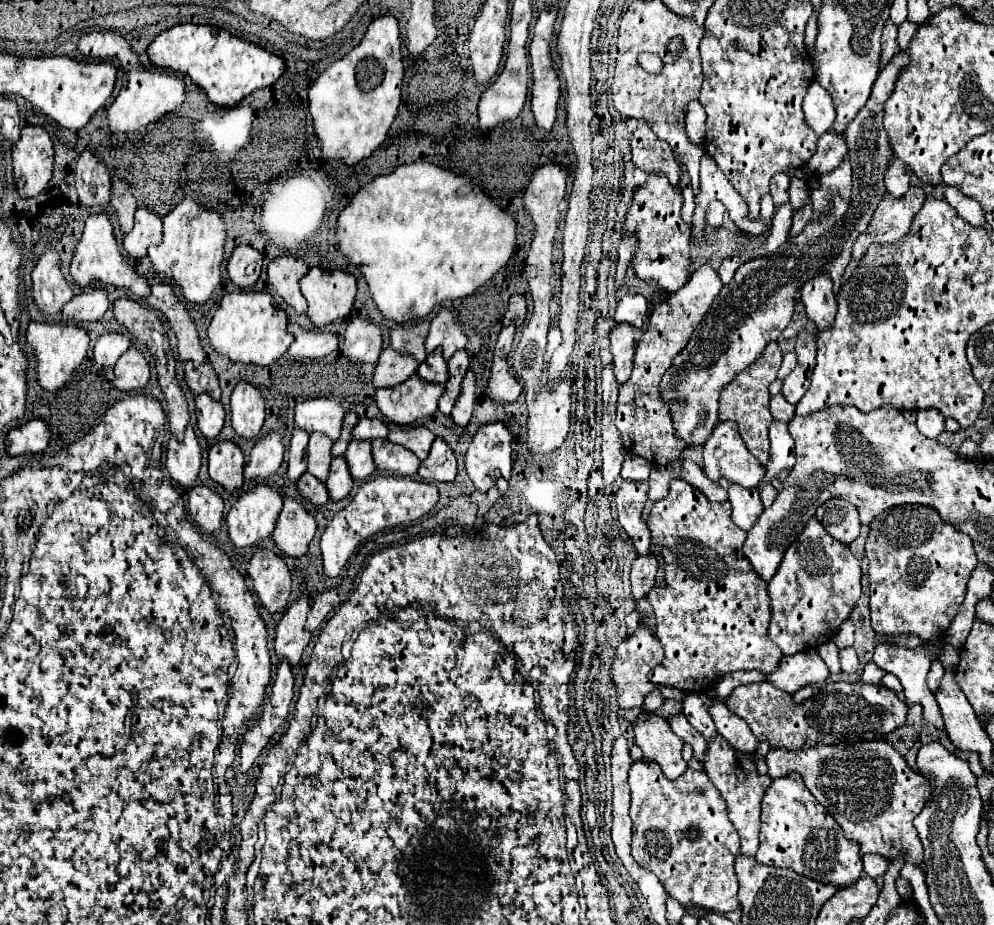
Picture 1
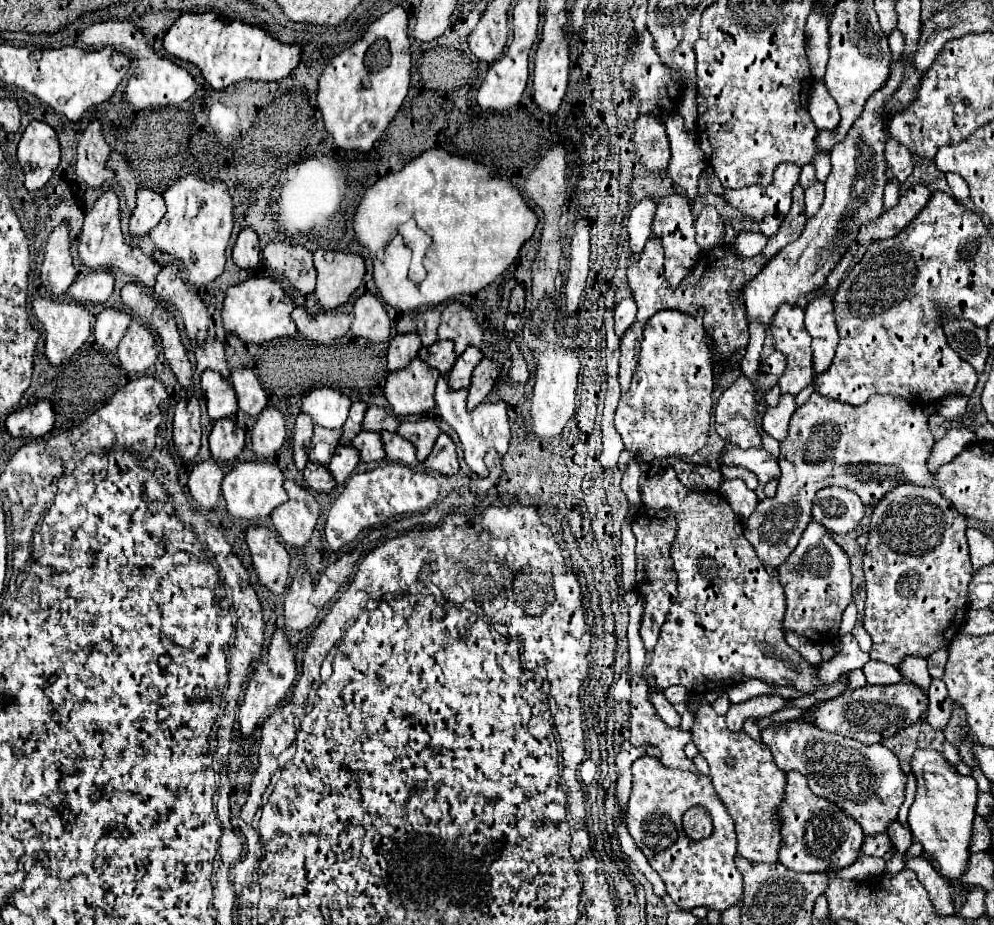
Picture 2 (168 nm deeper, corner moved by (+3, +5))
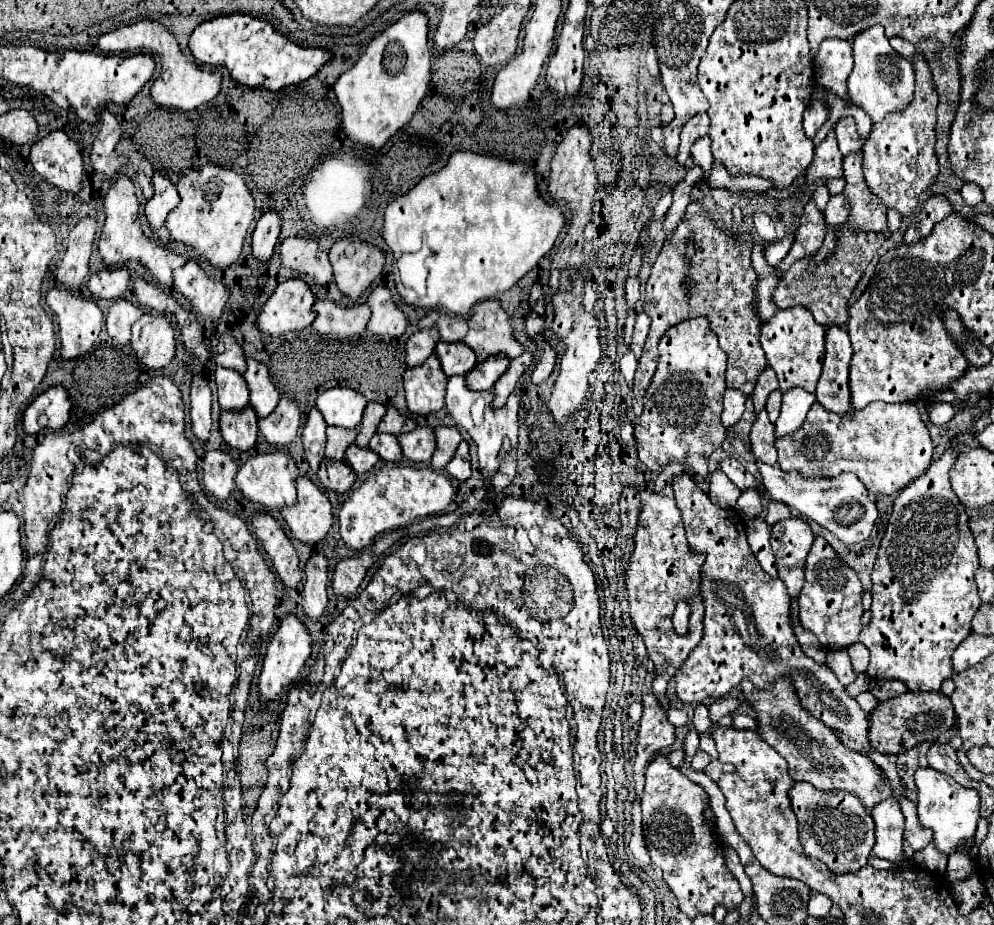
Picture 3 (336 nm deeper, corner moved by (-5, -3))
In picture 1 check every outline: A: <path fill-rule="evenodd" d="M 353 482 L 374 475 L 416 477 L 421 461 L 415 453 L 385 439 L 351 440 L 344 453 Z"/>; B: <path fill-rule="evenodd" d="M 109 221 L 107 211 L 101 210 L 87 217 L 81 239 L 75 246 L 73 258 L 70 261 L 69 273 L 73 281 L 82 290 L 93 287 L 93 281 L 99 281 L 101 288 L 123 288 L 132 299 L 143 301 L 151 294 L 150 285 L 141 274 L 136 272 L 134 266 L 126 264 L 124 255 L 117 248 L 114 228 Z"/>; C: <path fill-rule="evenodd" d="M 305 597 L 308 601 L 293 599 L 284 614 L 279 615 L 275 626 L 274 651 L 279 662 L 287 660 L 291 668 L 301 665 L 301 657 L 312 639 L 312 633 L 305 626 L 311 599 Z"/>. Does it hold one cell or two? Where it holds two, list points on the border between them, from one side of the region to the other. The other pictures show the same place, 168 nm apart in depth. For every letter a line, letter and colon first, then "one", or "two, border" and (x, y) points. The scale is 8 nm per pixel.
A: two, border (371, 441), (372, 461), (377, 472)
B: one
C: one

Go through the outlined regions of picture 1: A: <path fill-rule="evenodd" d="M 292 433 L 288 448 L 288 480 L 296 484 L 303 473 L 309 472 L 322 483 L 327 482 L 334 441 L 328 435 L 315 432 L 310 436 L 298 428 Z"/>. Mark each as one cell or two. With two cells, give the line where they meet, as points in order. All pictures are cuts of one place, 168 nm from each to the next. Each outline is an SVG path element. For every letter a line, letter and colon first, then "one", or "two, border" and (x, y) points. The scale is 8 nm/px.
A: two, border (310, 436), (305, 450), (307, 471)

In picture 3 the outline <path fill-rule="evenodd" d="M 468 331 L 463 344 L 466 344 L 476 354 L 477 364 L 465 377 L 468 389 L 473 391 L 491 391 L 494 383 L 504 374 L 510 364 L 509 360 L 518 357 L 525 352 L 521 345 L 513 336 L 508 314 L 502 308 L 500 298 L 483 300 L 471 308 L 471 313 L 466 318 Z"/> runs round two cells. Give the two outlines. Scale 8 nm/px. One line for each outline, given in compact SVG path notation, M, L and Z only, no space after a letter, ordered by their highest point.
M500 298L483 300L477 303L471 308L471 313L466 319L468 331L462 342L473 350L477 361L483 361L487 356L497 354L503 354L509 360L513 360L513 358L525 352L523 345L513 336L510 319L502 308Z
M503 354L490 355L483 361L477 361L473 370L465 377L468 389L473 391L491 391L494 383L504 374L510 364Z

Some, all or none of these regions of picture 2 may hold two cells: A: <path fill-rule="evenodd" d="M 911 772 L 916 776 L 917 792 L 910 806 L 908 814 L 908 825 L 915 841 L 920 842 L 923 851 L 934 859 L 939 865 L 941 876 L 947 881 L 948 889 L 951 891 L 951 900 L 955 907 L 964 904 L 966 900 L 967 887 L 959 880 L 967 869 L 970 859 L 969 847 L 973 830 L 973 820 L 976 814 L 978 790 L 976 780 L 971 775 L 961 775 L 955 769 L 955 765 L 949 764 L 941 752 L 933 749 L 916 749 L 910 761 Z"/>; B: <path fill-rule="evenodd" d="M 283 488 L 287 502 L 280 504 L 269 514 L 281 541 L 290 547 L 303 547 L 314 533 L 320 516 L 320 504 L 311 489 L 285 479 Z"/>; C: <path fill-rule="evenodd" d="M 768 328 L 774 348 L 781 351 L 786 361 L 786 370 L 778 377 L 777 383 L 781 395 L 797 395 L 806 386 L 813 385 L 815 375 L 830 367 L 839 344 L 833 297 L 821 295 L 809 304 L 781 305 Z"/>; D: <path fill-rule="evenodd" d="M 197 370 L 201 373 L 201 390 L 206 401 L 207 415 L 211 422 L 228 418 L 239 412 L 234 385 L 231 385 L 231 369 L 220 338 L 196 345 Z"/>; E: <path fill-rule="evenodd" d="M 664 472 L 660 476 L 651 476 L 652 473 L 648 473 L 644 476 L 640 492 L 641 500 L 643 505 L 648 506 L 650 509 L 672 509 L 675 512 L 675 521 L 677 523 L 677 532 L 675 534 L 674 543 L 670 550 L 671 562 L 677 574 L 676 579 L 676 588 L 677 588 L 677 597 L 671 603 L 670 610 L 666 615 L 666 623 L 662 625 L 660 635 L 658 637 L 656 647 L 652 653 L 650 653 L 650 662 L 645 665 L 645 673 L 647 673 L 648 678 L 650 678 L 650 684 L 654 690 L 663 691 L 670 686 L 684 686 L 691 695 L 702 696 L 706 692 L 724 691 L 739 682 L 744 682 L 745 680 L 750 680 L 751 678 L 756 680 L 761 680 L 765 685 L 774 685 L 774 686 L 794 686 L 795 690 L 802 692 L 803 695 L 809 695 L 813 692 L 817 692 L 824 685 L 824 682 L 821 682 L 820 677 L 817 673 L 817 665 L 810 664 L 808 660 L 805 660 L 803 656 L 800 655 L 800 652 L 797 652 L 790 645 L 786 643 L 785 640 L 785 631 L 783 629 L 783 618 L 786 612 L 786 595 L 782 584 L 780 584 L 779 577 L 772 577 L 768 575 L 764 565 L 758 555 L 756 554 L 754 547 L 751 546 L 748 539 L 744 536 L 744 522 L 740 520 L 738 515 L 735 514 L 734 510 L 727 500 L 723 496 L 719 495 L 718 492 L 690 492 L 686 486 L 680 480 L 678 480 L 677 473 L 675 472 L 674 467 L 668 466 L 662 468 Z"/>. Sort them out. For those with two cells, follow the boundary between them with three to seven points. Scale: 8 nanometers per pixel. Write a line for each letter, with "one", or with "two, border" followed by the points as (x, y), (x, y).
A: one
B: one
C: two, border (804, 305), (804, 325), (810, 336), (811, 365), (815, 374)
D: two, border (200, 372), (206, 369), (213, 369), (228, 379)
E: one

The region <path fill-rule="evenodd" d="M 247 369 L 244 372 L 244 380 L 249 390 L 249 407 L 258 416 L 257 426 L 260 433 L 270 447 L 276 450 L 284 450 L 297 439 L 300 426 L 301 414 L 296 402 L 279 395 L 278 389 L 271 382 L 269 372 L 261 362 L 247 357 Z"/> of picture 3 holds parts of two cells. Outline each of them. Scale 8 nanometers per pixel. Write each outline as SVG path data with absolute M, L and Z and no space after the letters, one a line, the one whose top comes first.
M247 357L247 369L244 380L249 390L249 407L259 418L266 418L279 404L278 389L271 382L269 372L261 362Z
M280 397L276 409L266 418L259 418L257 426L260 436L268 442L270 447L284 450L297 439L300 421L300 409L296 402Z

